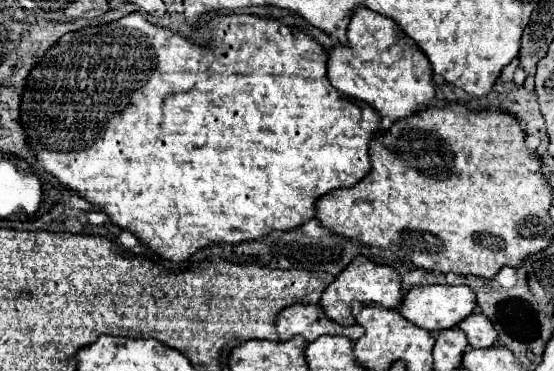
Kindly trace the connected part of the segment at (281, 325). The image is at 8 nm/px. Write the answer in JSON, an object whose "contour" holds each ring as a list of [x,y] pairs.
{"contour":[[[290,305],[282,309],[276,315],[276,331],[282,341],[288,341],[288,337],[302,335],[306,341],[314,341],[320,335],[344,335],[350,341],[356,341],[356,337],[362,337],[364,329],[360,325],[338,325],[324,317],[318,305]]]}

